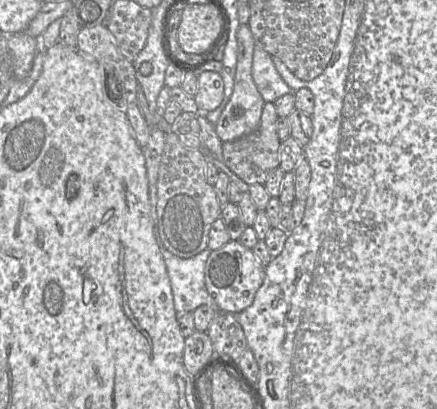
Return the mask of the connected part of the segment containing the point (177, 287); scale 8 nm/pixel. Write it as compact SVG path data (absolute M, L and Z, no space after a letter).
M161 246L178 313L193 312L201 305L216 307L205 284L205 267L211 251L206 248L191 258L180 258Z

